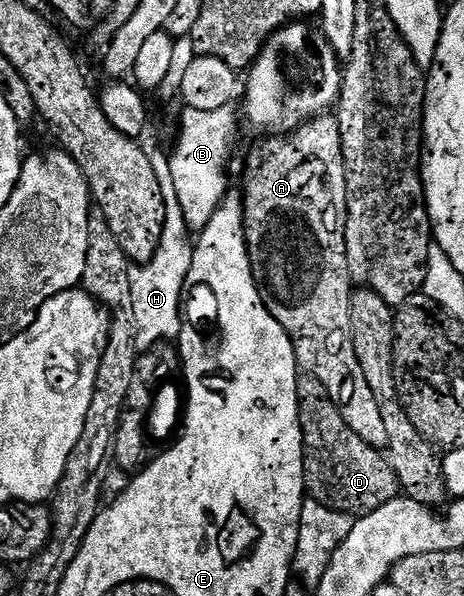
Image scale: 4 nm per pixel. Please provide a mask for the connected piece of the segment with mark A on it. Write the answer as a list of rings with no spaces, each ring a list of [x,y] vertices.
[[[322,115],[306,121],[288,135],[269,139],[261,149],[262,161],[249,173],[243,192],[245,206],[245,246],[253,264],[253,278],[268,313],[292,341],[298,368],[327,388],[343,421],[364,442],[384,450],[388,443],[379,406],[359,367],[351,335],[351,278],[347,263],[345,220],[347,219],[347,179],[343,167],[343,147],[336,116]]]

